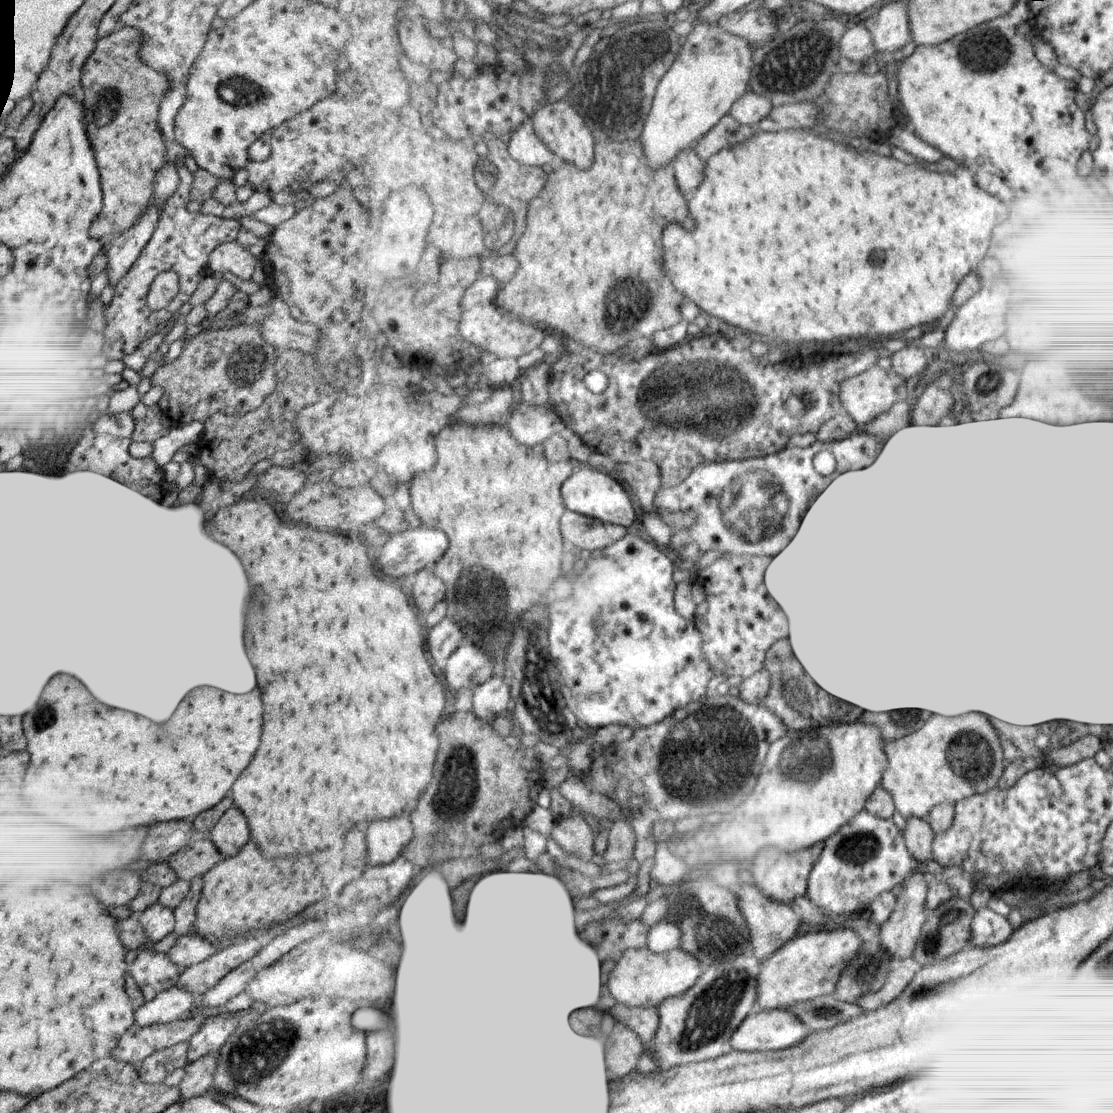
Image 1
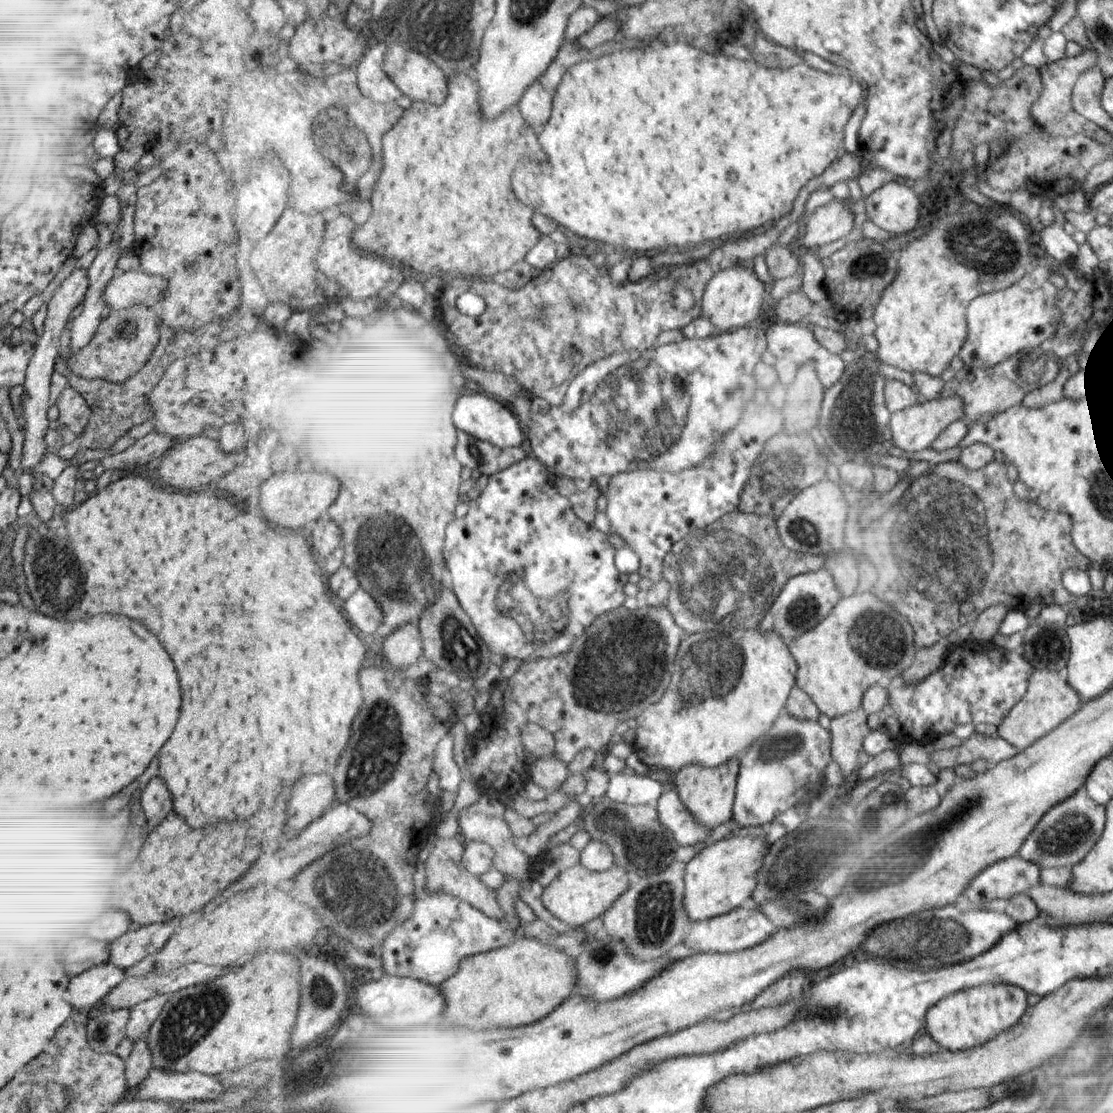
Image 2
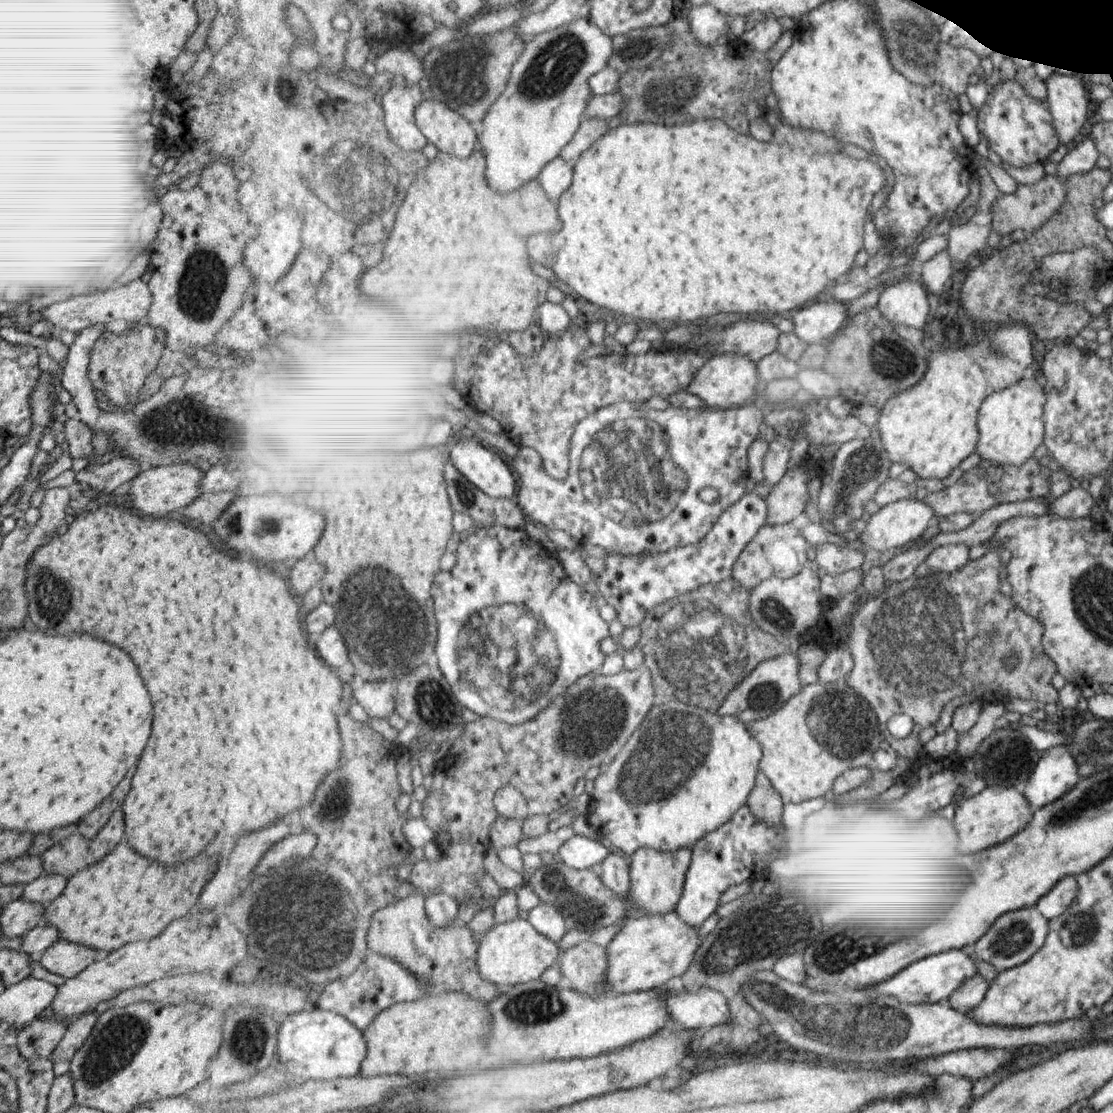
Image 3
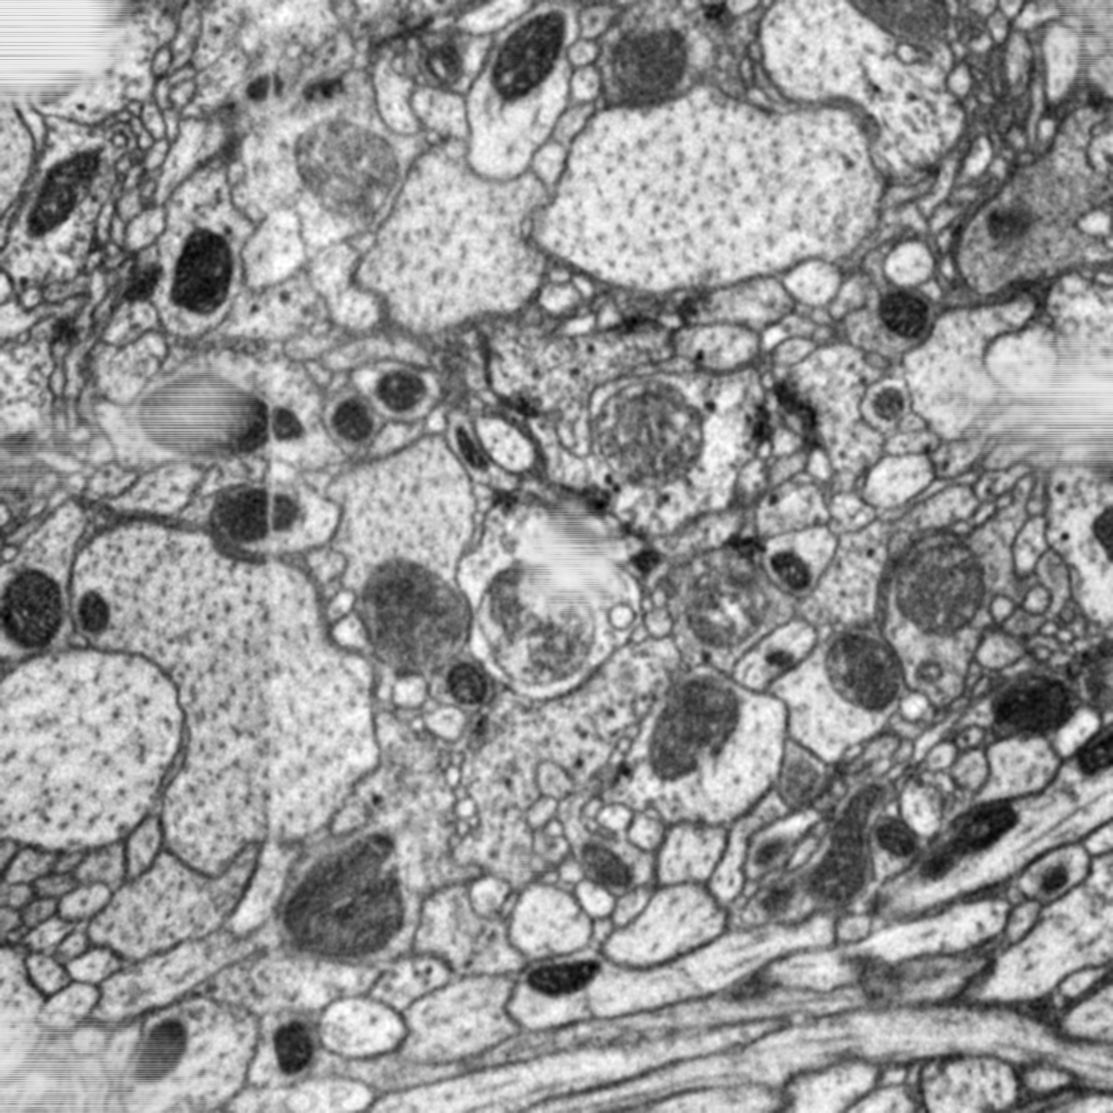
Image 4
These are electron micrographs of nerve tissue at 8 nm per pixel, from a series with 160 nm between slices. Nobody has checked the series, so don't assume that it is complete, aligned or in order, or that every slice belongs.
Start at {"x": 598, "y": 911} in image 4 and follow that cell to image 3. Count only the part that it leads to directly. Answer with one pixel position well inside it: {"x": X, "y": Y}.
{"x": 549, "y": 921}

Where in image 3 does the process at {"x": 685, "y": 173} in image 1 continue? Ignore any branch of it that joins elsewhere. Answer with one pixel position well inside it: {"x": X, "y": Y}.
{"x": 557, "y": 177}

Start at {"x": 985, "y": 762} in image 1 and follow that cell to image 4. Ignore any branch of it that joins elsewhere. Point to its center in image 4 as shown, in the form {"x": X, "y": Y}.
{"x": 843, "y": 696}

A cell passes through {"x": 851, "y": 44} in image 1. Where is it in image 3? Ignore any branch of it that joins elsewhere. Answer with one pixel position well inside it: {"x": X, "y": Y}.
{"x": 706, "y": 22}

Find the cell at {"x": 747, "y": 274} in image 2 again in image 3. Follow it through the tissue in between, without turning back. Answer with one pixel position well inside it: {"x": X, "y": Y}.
{"x": 729, "y": 380}

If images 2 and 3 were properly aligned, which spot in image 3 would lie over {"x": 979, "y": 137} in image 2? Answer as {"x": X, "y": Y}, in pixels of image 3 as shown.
{"x": 1005, "y": 236}

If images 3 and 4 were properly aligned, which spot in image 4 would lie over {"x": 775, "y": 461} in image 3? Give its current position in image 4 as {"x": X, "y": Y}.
{"x": 795, "y": 415}

